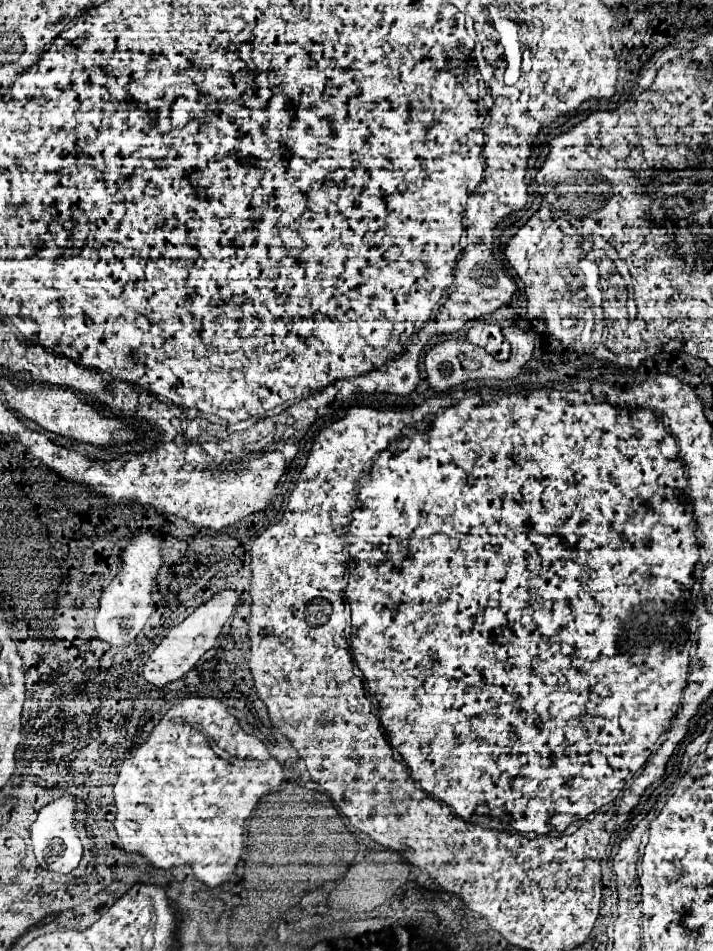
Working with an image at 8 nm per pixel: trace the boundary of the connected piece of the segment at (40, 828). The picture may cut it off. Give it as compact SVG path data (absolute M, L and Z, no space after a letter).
M62 796L54 800L52 804L44 806L38 812L36 822L32 824L32 846L34 846L34 856L40 868L56 872L56 874L70 874L80 858L82 858L82 842L78 838L78 832L74 828L74 816L76 816L76 798L74 796Z

